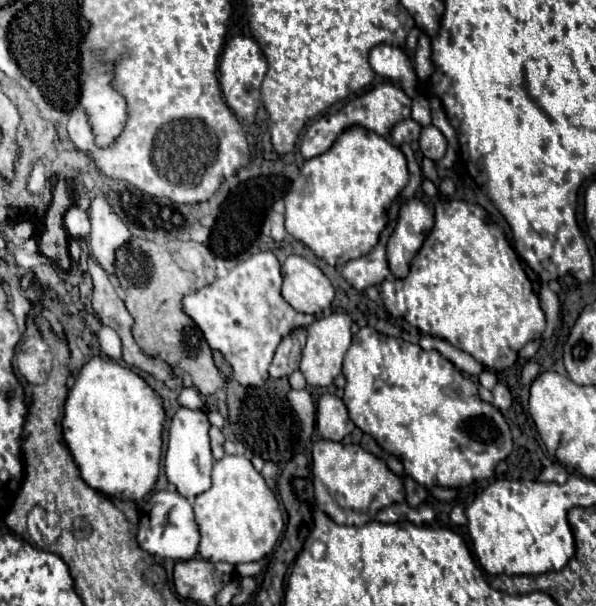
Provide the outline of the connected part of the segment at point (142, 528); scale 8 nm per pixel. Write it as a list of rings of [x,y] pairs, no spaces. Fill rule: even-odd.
[[[163,490],[163,492],[153,492],[151,498],[145,500],[141,508],[141,518],[139,518],[139,532],[137,532],[137,542],[141,548],[149,554],[171,558],[171,560],[189,560],[197,554],[199,546],[199,530],[193,520],[193,508],[175,490]]]

